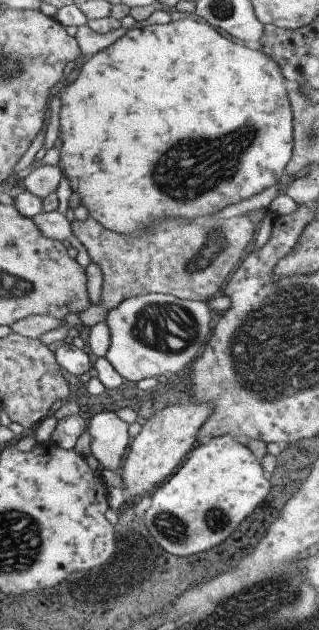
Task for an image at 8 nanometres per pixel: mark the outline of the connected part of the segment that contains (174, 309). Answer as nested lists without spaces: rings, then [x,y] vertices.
[[[147,294],[133,300],[125,300],[107,314],[111,330],[111,348],[107,360],[127,382],[141,382],[147,378],[159,378],[167,372],[177,376],[187,362],[201,358],[205,346],[213,338],[211,330],[211,300],[193,302],[181,300],[169,294]]]

